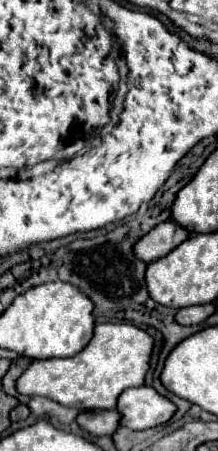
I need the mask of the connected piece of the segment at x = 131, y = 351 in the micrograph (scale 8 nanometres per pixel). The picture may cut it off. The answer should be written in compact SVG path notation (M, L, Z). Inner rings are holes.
M101 323L85 351L69 359L33 361L19 377L17 389L23 395L49 397L65 407L77 409L115 409L117 397L129 387L141 387L149 371L153 337L131 323Z

